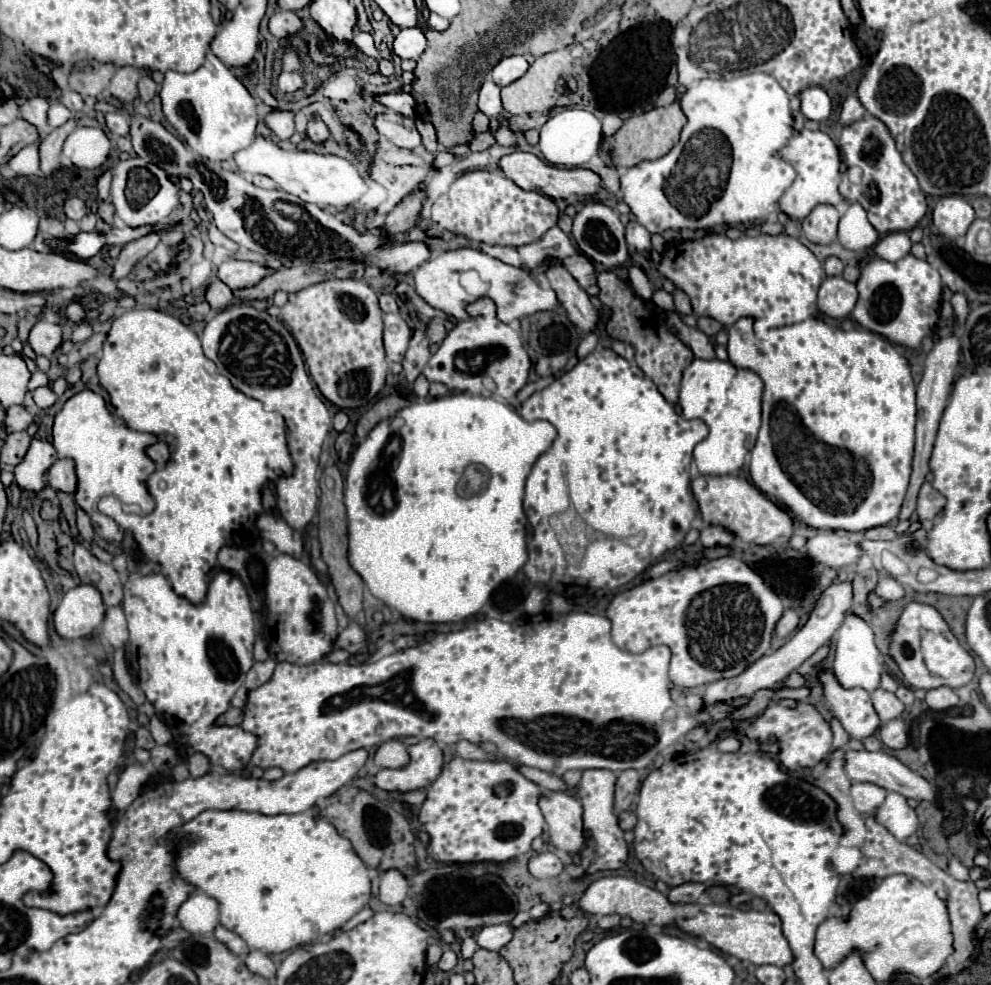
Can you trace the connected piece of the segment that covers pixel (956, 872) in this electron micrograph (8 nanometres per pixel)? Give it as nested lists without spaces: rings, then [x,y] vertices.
[[[950,859],[950,865],[948,865],[948,873],[954,877],[954,879],[960,879],[960,881],[970,881],[970,875],[968,875],[968,869],[958,861],[958,859]]]

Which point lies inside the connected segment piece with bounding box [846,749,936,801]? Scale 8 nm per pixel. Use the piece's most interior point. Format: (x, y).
(884, 770)

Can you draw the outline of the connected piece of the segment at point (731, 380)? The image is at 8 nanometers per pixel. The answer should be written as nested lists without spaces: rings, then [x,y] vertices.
[[[694,359],[682,377],[680,407],[686,419],[700,419],[708,425],[708,437],[694,447],[694,463],[702,475],[728,475],[744,465],[746,453],[754,447],[760,429],[762,379],[748,369],[738,369],[720,359]]]

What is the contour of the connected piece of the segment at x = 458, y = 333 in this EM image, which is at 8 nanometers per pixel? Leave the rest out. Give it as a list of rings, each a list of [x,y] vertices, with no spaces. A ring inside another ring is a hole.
[[[476,301],[470,305],[470,319],[456,323],[424,369],[428,381],[438,381],[454,391],[466,391],[472,395],[486,397],[486,389],[492,389],[490,383],[494,383],[492,393],[502,401],[510,401],[526,385],[528,373],[530,359],[522,339],[510,325],[498,321],[492,301]],[[476,355],[484,357],[484,365],[470,367]]]

